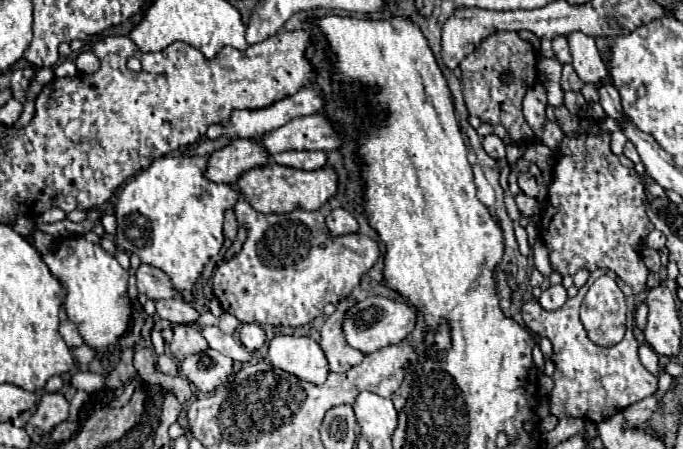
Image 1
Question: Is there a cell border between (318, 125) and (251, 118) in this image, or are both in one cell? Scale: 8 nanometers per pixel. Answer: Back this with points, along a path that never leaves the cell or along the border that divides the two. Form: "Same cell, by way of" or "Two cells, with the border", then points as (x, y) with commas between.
Two cells, with the border (260, 136), (264, 132), (274, 131), (279, 129), (279, 127), (283, 127), (283, 125), (290, 123), (297, 117), (314, 115), (319, 112)

